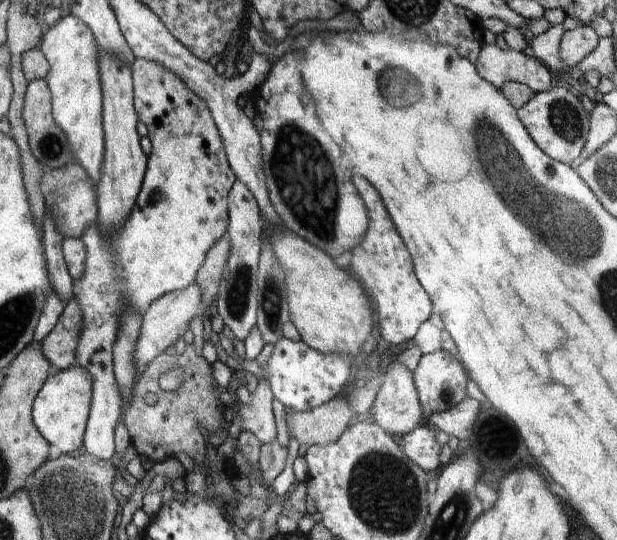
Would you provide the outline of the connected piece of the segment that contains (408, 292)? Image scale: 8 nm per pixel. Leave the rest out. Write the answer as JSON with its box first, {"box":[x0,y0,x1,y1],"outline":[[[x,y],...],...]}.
{"box":[349,175,435,343],"outline":[[[360,175],[352,177],[352,183],[356,185],[360,197],[364,199],[368,210],[369,226],[363,241],[352,249],[352,261],[349,271],[364,286],[370,297],[375,314],[375,330],[388,343],[410,343],[411,339],[419,332],[419,327],[430,319],[435,313],[435,307],[429,295],[420,285],[415,274],[415,269],[404,247],[402,237],[398,235],[388,211],[384,209],[384,203],[376,189]]]}

